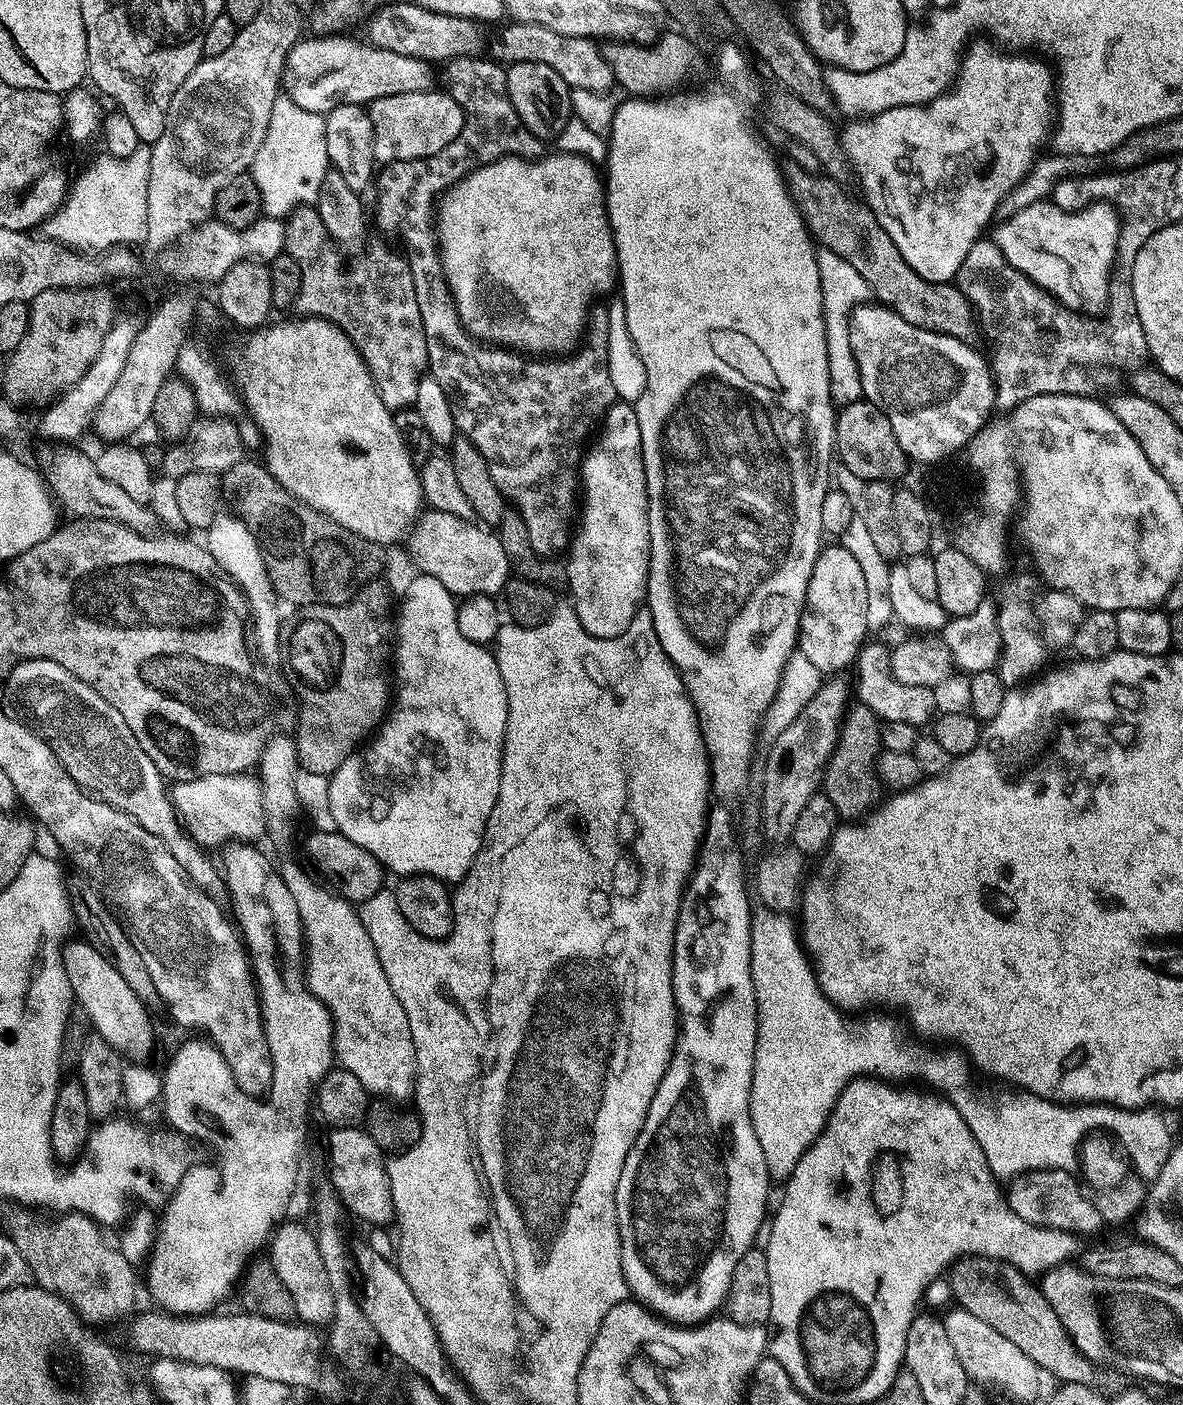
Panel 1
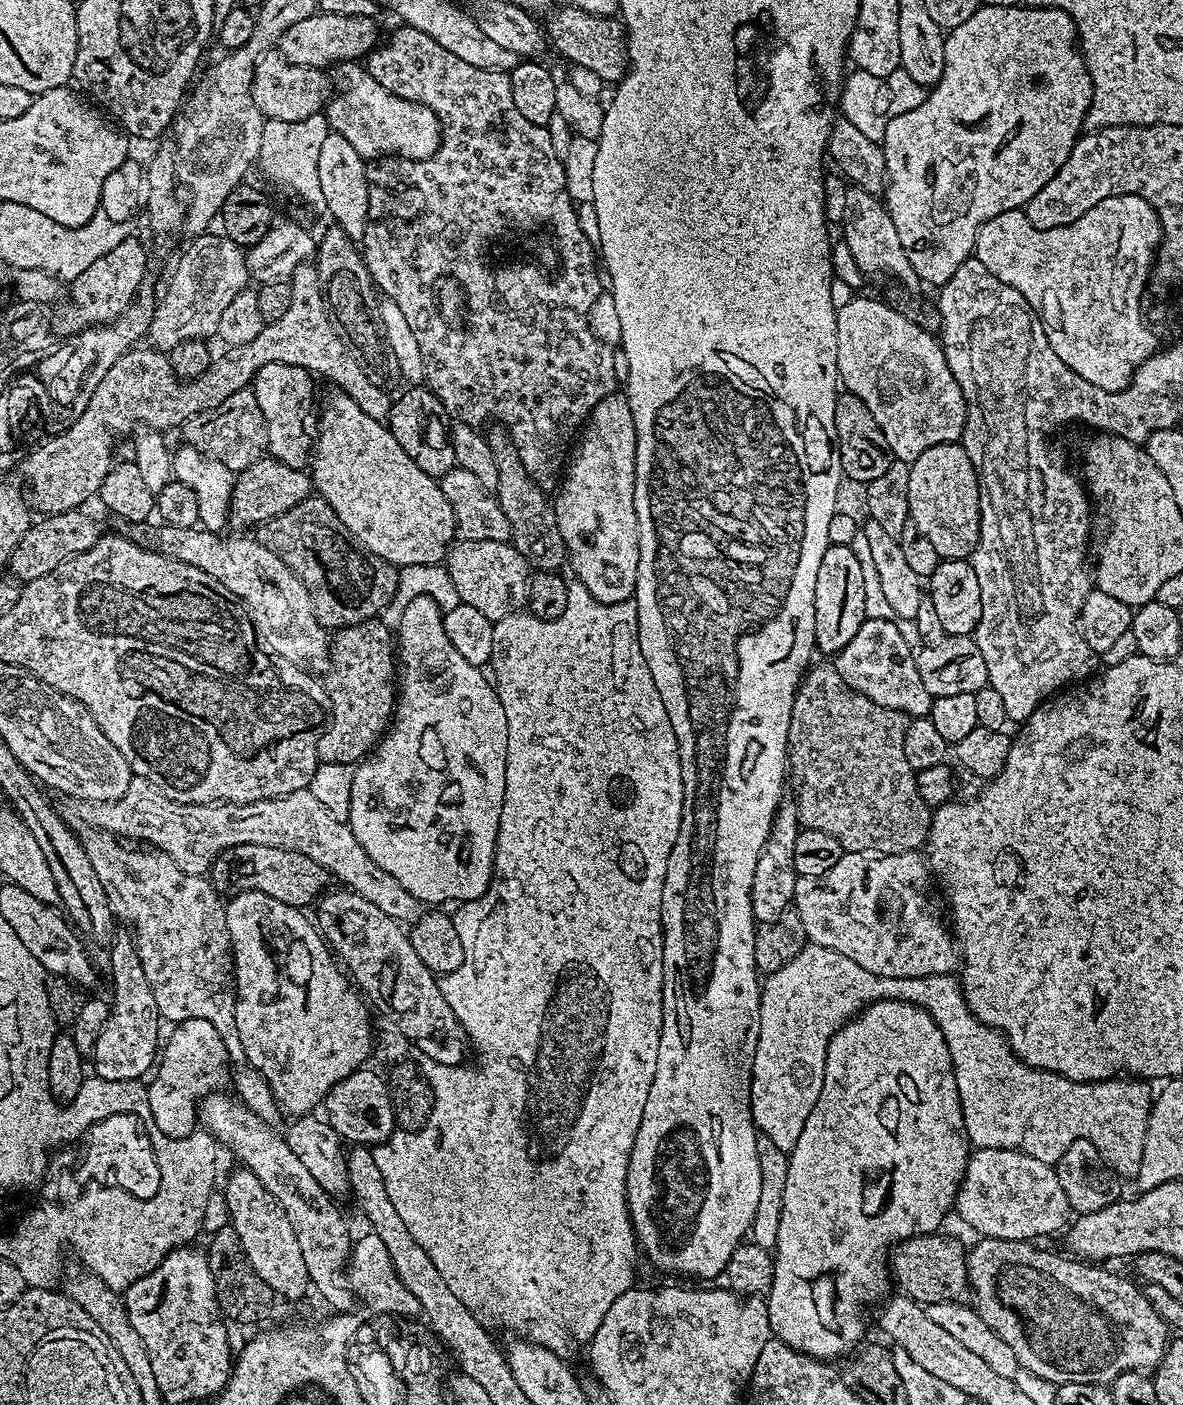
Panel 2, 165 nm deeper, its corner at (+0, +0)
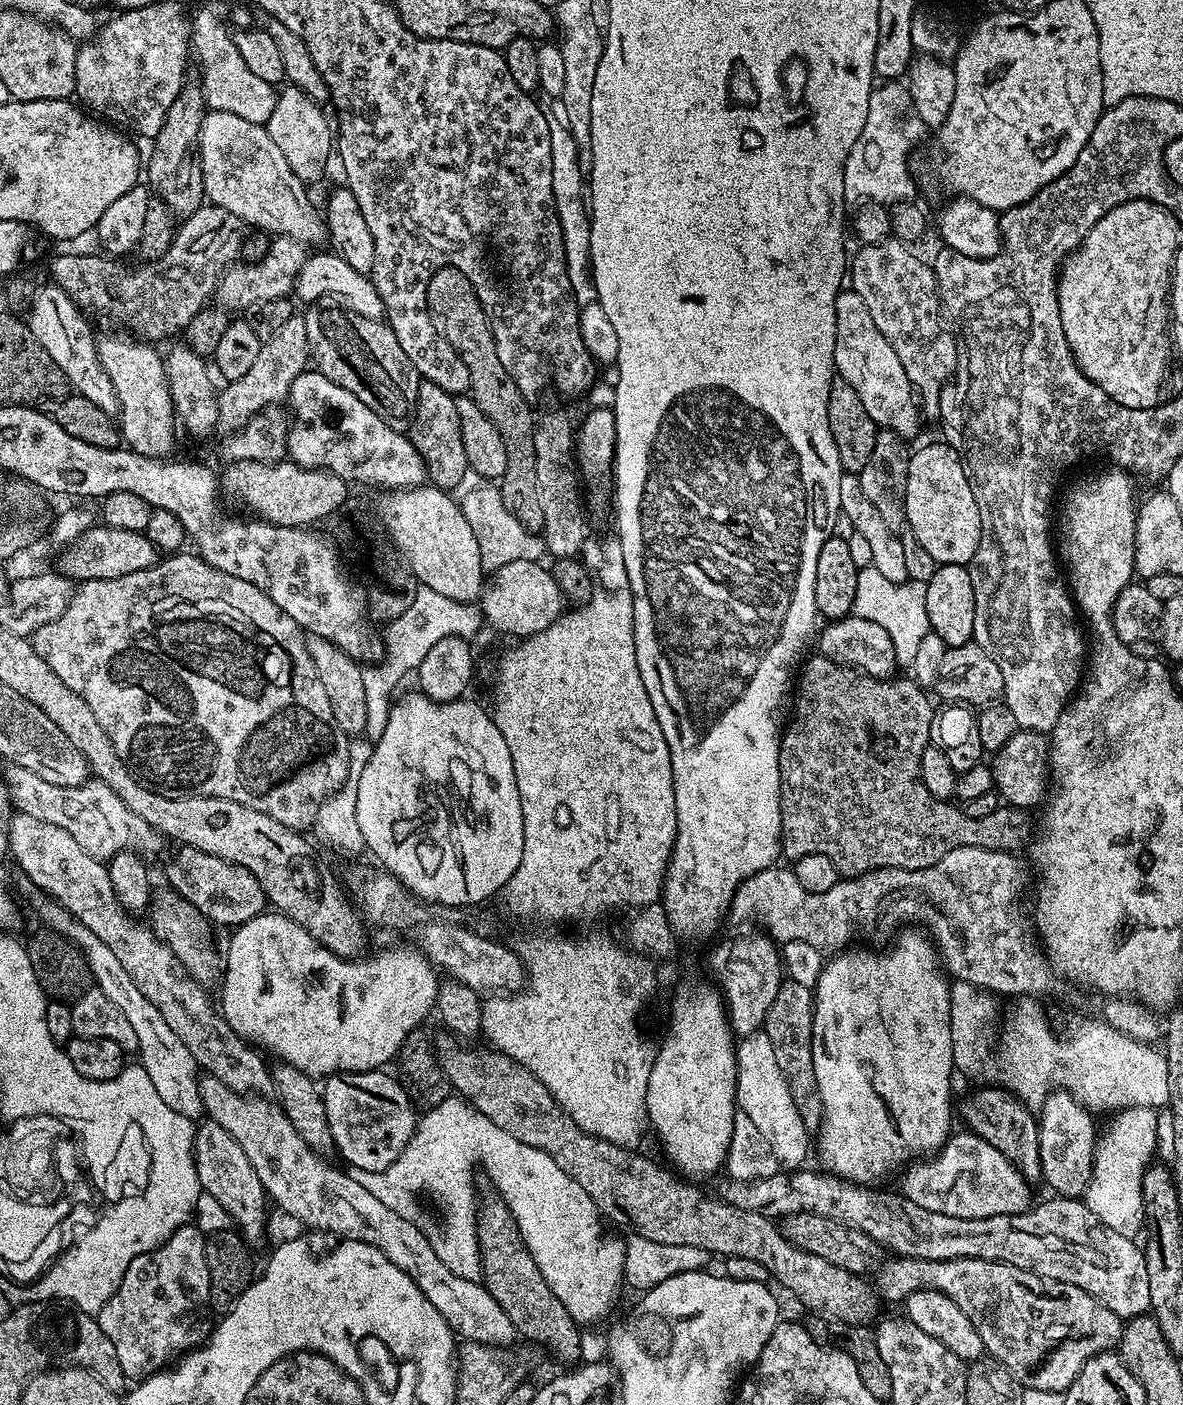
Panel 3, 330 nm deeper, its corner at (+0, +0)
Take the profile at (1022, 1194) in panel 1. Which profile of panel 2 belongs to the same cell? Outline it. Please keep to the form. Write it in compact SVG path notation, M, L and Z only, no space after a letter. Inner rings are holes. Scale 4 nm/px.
M976 1148L969 1155L964 1171L964 1180L956 1191L954 1201L955 1215L960 1215L981 1237L990 1240L1027 1240L1039 1241L1039 1236L1052 1236L1055 1232L1063 1233L1070 1220L1072 1207L1066 1198L1062 1186L1058 1186L1058 1174L1053 1165L1038 1162L1030 1154L1018 1150L1001 1148Z

